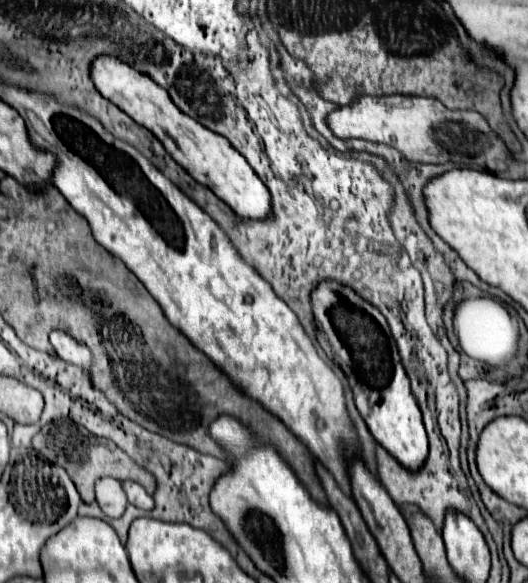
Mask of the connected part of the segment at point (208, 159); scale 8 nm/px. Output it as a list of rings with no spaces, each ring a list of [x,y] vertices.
[[[97,57],[91,67],[91,77],[97,91],[125,111],[139,125],[147,127],[167,149],[167,153],[201,185],[209,187],[221,201],[225,201],[239,217],[265,219],[271,215],[271,195],[263,181],[257,179],[257,173],[251,169],[247,159],[233,149],[233,145],[203,127],[193,117],[185,115],[175,107],[169,93],[159,87],[151,77],[139,73],[127,63],[115,57]]]

